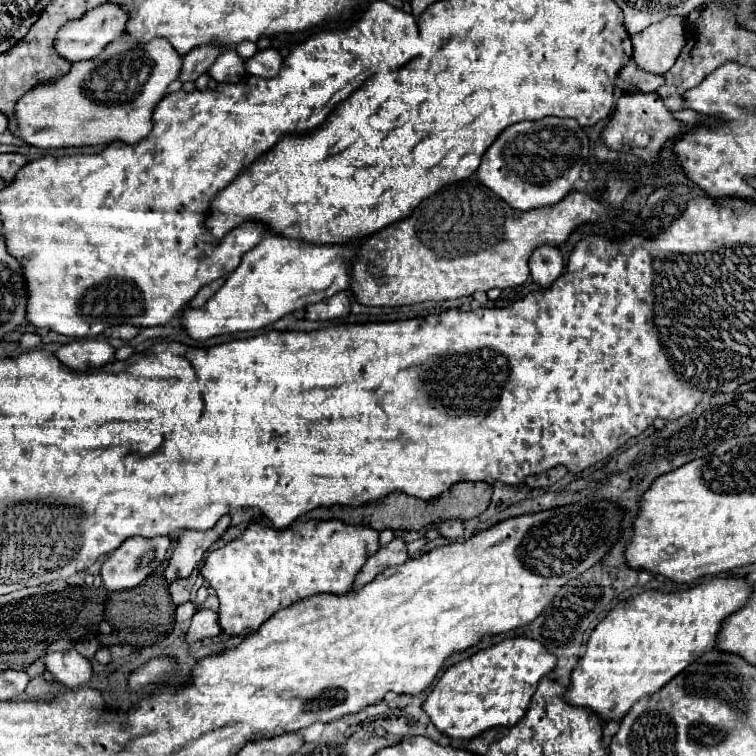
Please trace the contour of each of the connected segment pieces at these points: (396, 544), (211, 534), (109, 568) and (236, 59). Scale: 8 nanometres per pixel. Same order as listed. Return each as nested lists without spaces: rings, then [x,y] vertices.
[[[394,538],[388,546],[382,546],[370,560],[366,560],[366,564],[358,572],[358,578],[354,580],[352,588],[366,586],[368,582],[374,580],[376,574],[384,572],[388,566],[398,566],[398,564],[404,564],[406,560],[408,560],[406,544],[400,538]]]
[[[224,516],[214,528],[206,532],[194,532],[194,530],[182,532],[182,536],[178,538],[178,546],[174,548],[172,558],[168,562],[166,580],[174,582],[178,578],[188,578],[204,558],[208,548],[226,532],[228,526],[230,526],[230,516]]]
[[[134,536],[122,542],[102,564],[102,580],[108,590],[128,590],[146,580],[166,558],[168,536]]]
[[[224,50],[210,68],[210,76],[216,82],[240,82],[244,74],[244,60],[236,50]]]

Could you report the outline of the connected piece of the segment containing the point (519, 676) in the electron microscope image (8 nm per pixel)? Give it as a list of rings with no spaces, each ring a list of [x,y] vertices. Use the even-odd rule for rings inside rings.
[[[510,638],[450,666],[422,704],[422,710],[442,734],[454,740],[470,740],[494,726],[514,726],[528,710],[540,678],[554,666],[556,656],[540,642],[530,638]]]

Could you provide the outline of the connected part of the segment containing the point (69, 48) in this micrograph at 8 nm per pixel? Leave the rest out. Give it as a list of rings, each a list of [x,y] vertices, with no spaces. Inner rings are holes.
[[[104,2],[96,8],[92,8],[90,12],[86,12],[80,20],[72,20],[66,26],[62,26],[62,30],[56,36],[56,50],[62,58],[66,58],[70,62],[90,60],[90,58],[98,56],[106,44],[110,44],[112,40],[126,34],[128,20],[130,20],[130,14],[126,14],[126,10],[118,8],[114,2]]]

